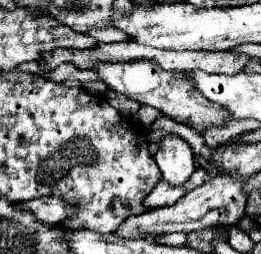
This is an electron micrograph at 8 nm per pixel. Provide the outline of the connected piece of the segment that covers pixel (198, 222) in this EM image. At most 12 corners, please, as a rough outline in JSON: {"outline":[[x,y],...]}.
{"outline":[[213,178],[117,234],[155,238],[245,214],[245,178]]}

